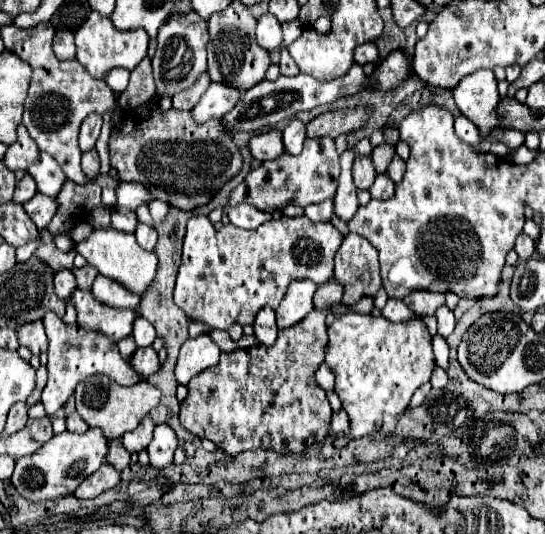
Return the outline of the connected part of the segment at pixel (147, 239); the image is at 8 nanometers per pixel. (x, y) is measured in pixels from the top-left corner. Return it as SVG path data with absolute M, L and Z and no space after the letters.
M137 224L137 230L135 230L135 236L137 236L137 244L143 248L143 250L153 250L155 244L157 244L157 232L153 226L145 226L145 224Z

